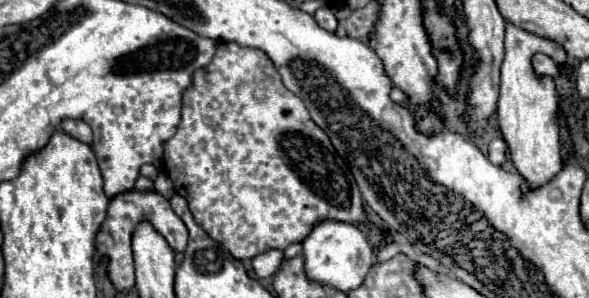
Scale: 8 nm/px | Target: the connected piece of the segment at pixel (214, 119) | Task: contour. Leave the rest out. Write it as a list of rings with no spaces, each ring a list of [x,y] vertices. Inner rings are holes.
[[[219,43],[217,45],[217,53],[215,53],[211,65],[205,67],[205,69],[199,69],[193,75],[193,85],[189,89],[185,89],[185,93],[183,93],[181,123],[177,127],[177,133],[165,143],[163,163],[165,163],[167,175],[175,183],[177,193],[183,199],[187,199],[195,223],[209,237],[219,241],[239,261],[251,259],[251,257],[255,257],[255,255],[259,255],[267,249],[281,249],[283,251],[291,243],[301,243],[303,237],[307,237],[307,233],[311,231],[311,225],[315,225],[315,221],[319,221],[319,217],[331,217],[331,219],[347,221],[347,223],[359,223],[359,221],[365,219],[363,199],[361,199],[361,193],[357,189],[357,183],[353,181],[353,175],[351,175],[349,167],[337,155],[337,151],[333,149],[333,145],[331,145],[329,137],[323,133],[323,129],[315,125],[315,121],[311,119],[311,115],[309,115],[307,107],[303,105],[303,101],[283,85],[279,71],[275,69],[275,65],[267,57],[267,53],[263,53],[261,49],[241,47],[241,45],[235,45],[235,43]]]

